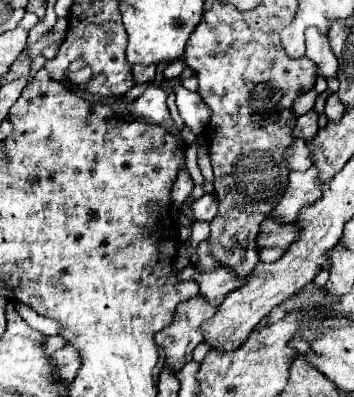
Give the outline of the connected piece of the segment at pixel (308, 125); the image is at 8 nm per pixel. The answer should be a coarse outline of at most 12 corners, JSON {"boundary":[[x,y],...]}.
{"boundary":[[311,109],[297,117],[295,137],[313,139],[317,133],[317,113]]}

